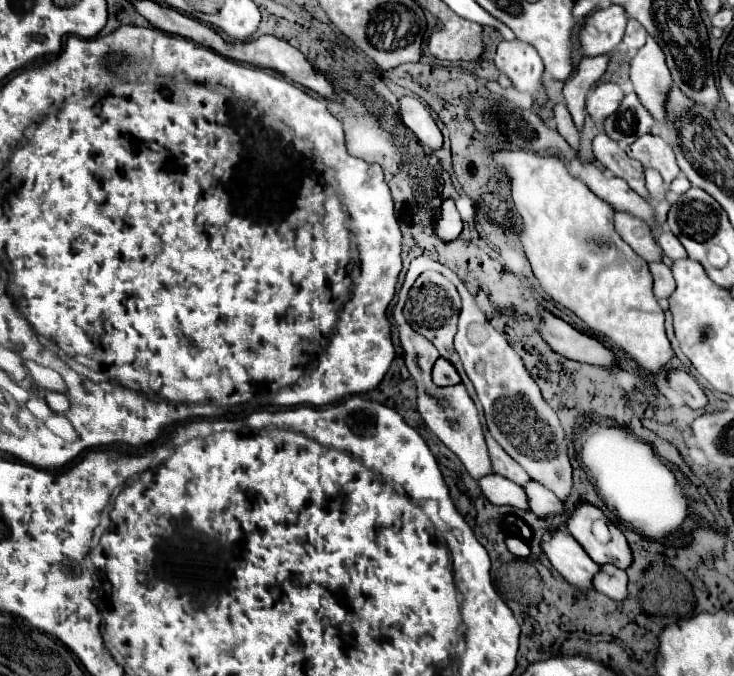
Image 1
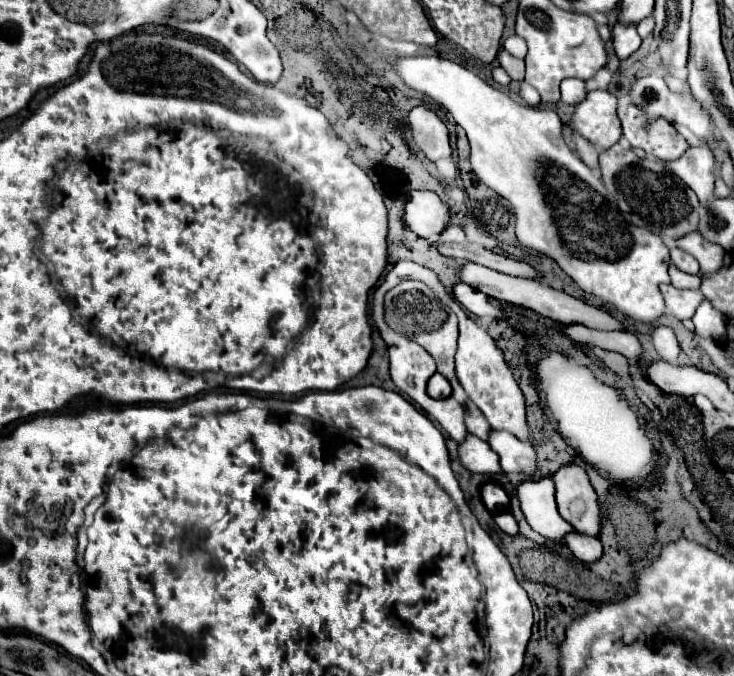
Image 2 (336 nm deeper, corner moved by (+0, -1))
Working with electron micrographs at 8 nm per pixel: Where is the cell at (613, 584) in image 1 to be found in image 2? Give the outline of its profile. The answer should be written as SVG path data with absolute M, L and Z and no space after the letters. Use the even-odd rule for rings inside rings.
M576 530L566 534L566 544L572 550L572 554L582 562L596 562L602 556L600 540L588 534L580 534Z

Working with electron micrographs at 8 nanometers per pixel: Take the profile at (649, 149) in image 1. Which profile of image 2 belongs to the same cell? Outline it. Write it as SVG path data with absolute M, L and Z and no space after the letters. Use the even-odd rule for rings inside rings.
M622 102L618 116L628 142L660 160L676 160L688 150L688 142L670 122L666 122L666 118L648 120L644 110L640 106L632 106L632 102Z

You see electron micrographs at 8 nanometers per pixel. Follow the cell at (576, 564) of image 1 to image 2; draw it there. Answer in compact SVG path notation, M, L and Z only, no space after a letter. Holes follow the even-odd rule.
M524 480L516 488L516 496L520 500L520 508L528 520L528 524L548 540L560 542L574 528L558 514L554 500L554 480Z

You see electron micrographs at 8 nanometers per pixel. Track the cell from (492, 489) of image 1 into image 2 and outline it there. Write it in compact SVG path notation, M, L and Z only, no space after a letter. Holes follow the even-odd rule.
M466 434L466 438L458 444L460 462L476 474L498 474L502 468L498 466L498 454L490 450L490 444L474 438L474 434Z

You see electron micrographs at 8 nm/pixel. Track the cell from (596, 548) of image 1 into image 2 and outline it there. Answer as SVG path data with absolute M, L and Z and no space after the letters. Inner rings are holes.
M566 464L560 466L552 478L556 482L556 502L560 516L570 522L574 530L598 536L600 508L586 470L582 470L578 464Z

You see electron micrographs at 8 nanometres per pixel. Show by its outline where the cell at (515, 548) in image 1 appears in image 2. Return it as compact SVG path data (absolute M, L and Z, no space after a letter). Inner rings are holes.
M510 512L496 514L496 516L494 516L494 520L496 520L498 528L500 528L500 530L504 530L506 534L510 534L510 536L516 536L516 534L518 534L518 524L516 524L516 520L514 520L514 516L512 516Z

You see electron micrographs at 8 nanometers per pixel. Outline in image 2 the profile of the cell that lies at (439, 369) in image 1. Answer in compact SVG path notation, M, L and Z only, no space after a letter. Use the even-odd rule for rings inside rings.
M434 374L430 380L428 380L428 394L432 398L448 398L452 394L452 388L448 384L448 380L442 376L442 374Z

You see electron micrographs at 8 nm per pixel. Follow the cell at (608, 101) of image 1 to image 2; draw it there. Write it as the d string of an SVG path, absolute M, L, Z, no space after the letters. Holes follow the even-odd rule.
M592 90L588 98L576 106L570 126L600 150L614 146L622 136L616 96L608 90Z

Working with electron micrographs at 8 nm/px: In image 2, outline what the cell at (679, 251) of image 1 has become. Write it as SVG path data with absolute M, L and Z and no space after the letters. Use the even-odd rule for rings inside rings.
M672 248L670 250L670 256L672 256L672 264L676 268L680 268L682 272L688 272L688 274L698 274L698 262L694 256L690 256L688 252L680 250L680 248Z

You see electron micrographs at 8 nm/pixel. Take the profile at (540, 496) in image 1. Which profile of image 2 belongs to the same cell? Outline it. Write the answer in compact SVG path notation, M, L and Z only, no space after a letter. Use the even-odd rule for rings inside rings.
M490 430L488 444L500 456L504 472L518 472L526 476L536 472L536 452L528 442L518 442L518 438L514 438L514 434L506 434L506 430Z

